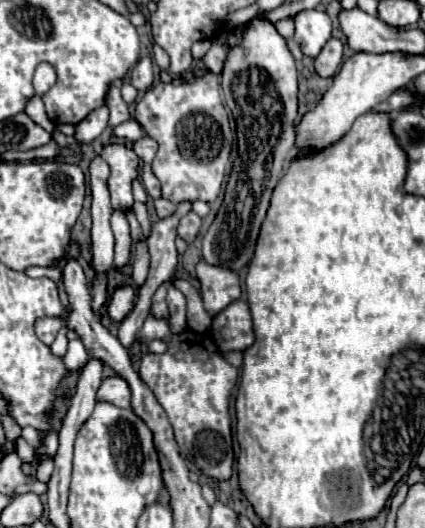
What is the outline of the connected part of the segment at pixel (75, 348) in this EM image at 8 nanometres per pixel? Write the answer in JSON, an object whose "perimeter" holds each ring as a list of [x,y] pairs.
{"perimeter":[[[75,338],[75,340],[69,342],[69,350],[67,350],[65,358],[63,358],[63,364],[69,370],[81,370],[87,364],[87,358],[89,356],[87,356],[87,350],[85,350],[83,342]]]}

